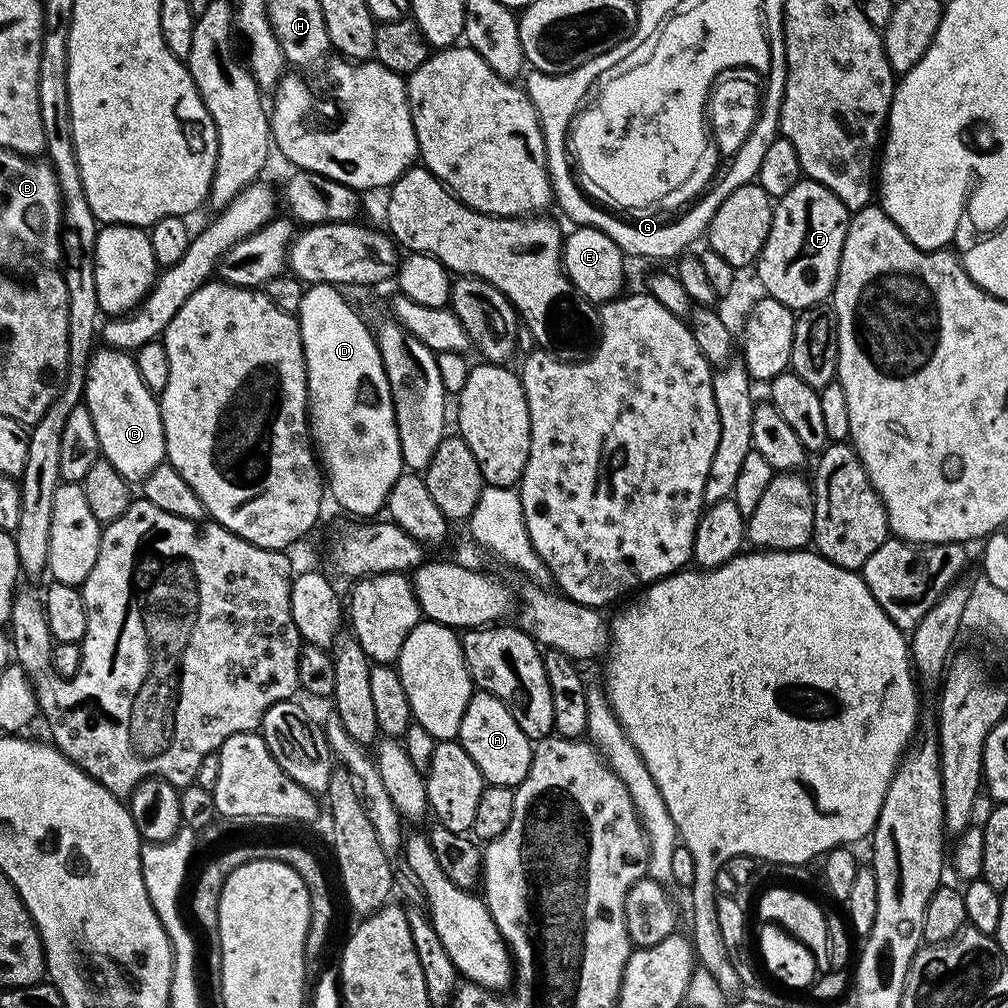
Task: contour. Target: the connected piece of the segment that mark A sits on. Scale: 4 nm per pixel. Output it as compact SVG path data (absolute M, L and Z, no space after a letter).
M473 691L466 714L462 714L458 739L488 784L515 788L526 778L532 761L533 741L522 734L518 722L514 722L514 714L510 714L510 710L494 694Z

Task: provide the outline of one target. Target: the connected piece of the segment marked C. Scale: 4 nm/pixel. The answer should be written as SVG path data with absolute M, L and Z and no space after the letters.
M107 346L97 347L95 351L93 351L92 357L88 359L88 377L86 378L82 403L90 410L90 418L94 418L94 430L98 430L101 457L108 460L110 466L114 466L114 470L118 470L118 474L122 474L122 478L126 478L130 482L143 482L150 474L150 470L154 470L154 466L165 463L164 427L162 426L162 418L160 417L160 402L157 393L150 391L146 386L146 382L142 382L142 374L138 374L136 357L131 351L110 348Z

